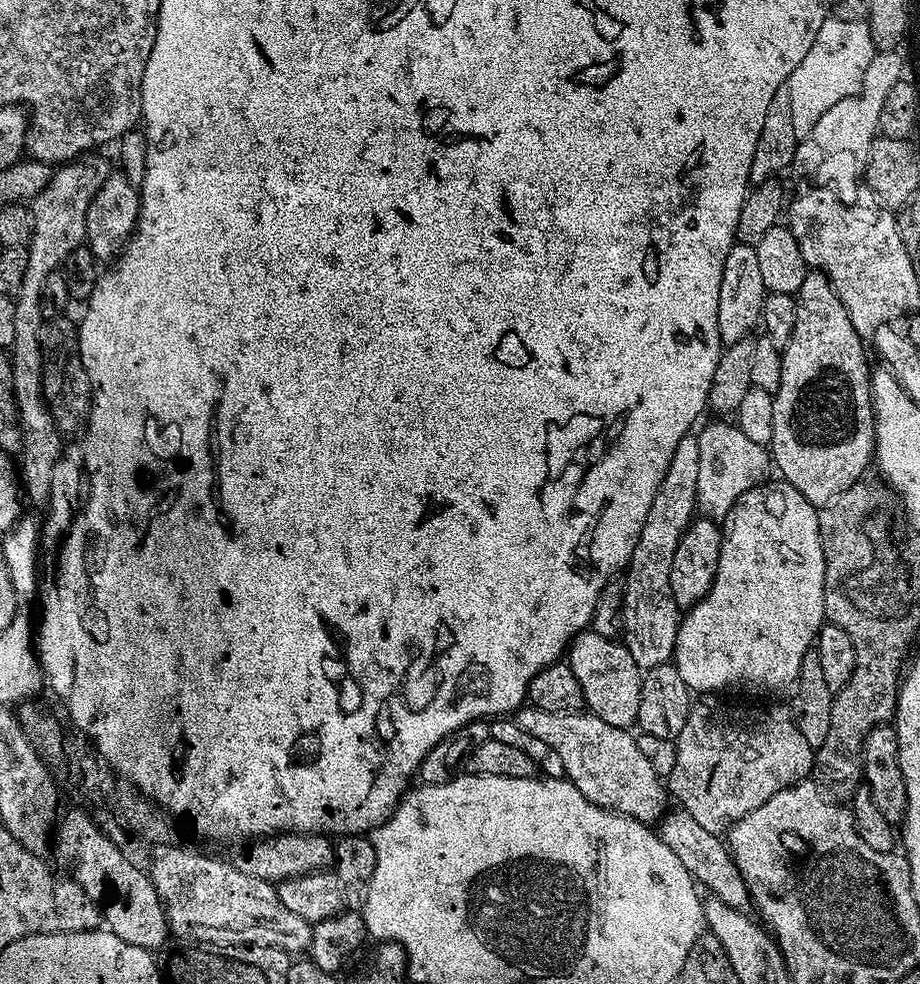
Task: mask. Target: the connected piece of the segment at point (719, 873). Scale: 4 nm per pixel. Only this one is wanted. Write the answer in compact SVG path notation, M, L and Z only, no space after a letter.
M669 810L659 821L658 835L662 842L666 842L666 846L670 846L670 850L674 850L674 854L678 854L682 866L686 866L686 870L701 889L709 888L707 891L726 902L726 906L741 910L749 907L750 897L746 882L728 850L727 843L717 833L702 830L702 826L698 826L698 822L694 822L694 818L690 818L690 814L682 810Z

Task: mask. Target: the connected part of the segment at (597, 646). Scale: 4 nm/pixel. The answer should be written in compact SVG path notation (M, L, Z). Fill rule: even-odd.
M591 630L579 632L572 637L566 663L574 670L578 686L582 686L584 708L587 711L602 718L602 722L610 722L610 726L631 729L636 724L644 677L638 662L634 662L634 657L630 650L626 650L624 643Z

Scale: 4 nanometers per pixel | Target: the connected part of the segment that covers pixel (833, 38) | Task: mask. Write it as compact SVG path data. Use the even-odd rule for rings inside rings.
M830 16L822 24L809 53L795 68L786 85L790 94L790 110L793 111L797 141L802 142L811 137L819 118L831 106L836 106L860 92L862 78L865 77L875 53L873 36L869 32L867 21L843 22Z

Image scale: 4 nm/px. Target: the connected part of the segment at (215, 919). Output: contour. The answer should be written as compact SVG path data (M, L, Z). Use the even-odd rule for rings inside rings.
M176 850L157 858L150 875L175 935L189 936L189 941L204 946L262 946L289 954L309 951L313 925L287 909L275 885L246 874L235 863L223 864L198 852L172 851Z

